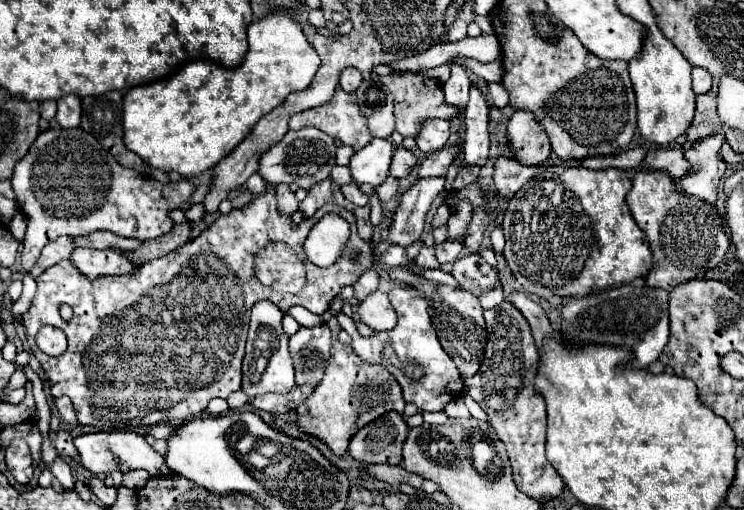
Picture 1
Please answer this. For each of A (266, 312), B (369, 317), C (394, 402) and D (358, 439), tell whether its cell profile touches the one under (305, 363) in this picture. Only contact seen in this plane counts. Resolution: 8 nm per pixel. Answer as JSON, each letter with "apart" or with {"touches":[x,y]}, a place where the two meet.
{"A":{"touches":[277,392]},"B":"apart","C":{"touches":[321,378]},"D":"apart"}

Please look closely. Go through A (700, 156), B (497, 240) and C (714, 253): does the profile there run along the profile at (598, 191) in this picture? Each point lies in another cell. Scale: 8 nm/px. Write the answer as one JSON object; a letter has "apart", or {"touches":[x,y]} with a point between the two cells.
{"A":"apart","B":{"touches":[504,238]},"C":{"touches":[640,228]}}

